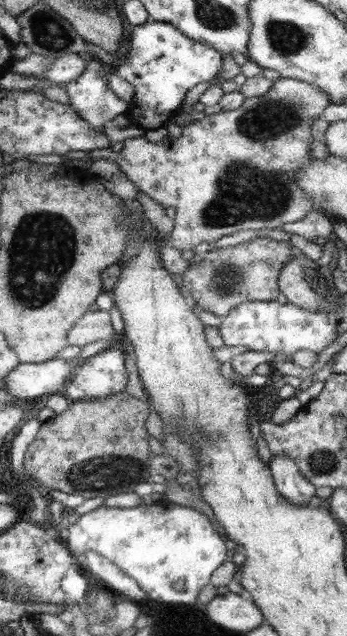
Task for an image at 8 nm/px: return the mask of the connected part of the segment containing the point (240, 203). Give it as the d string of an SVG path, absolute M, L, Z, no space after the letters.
M278 78L267 94L245 99L237 109L207 115L203 120L192 120L182 127L182 135L178 138L168 137L152 143L142 135L123 140L120 152L107 148L88 153L92 161L105 157L111 159L127 179L165 210L174 207L177 214L173 218L175 228L171 231L169 245L180 251L194 249L201 243L215 243L239 230L281 228L284 224L299 222L313 211L315 203L300 190L296 174L313 164L313 120L321 117L331 102L329 94L319 86L295 78Z

